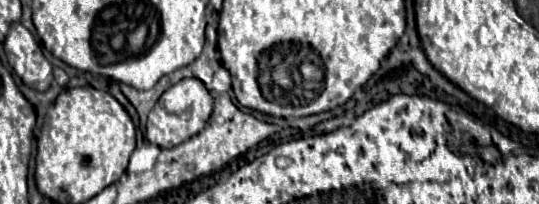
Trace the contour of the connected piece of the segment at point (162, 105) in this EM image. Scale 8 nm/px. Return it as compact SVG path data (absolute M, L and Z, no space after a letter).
M200 79L178 81L176 85L172 85L170 89L166 89L162 93L162 97L156 101L154 109L150 111L146 125L147 140L158 147L168 147L168 149L180 145L182 141L190 139L206 125L206 121L212 113L212 105L214 105L214 99Z

